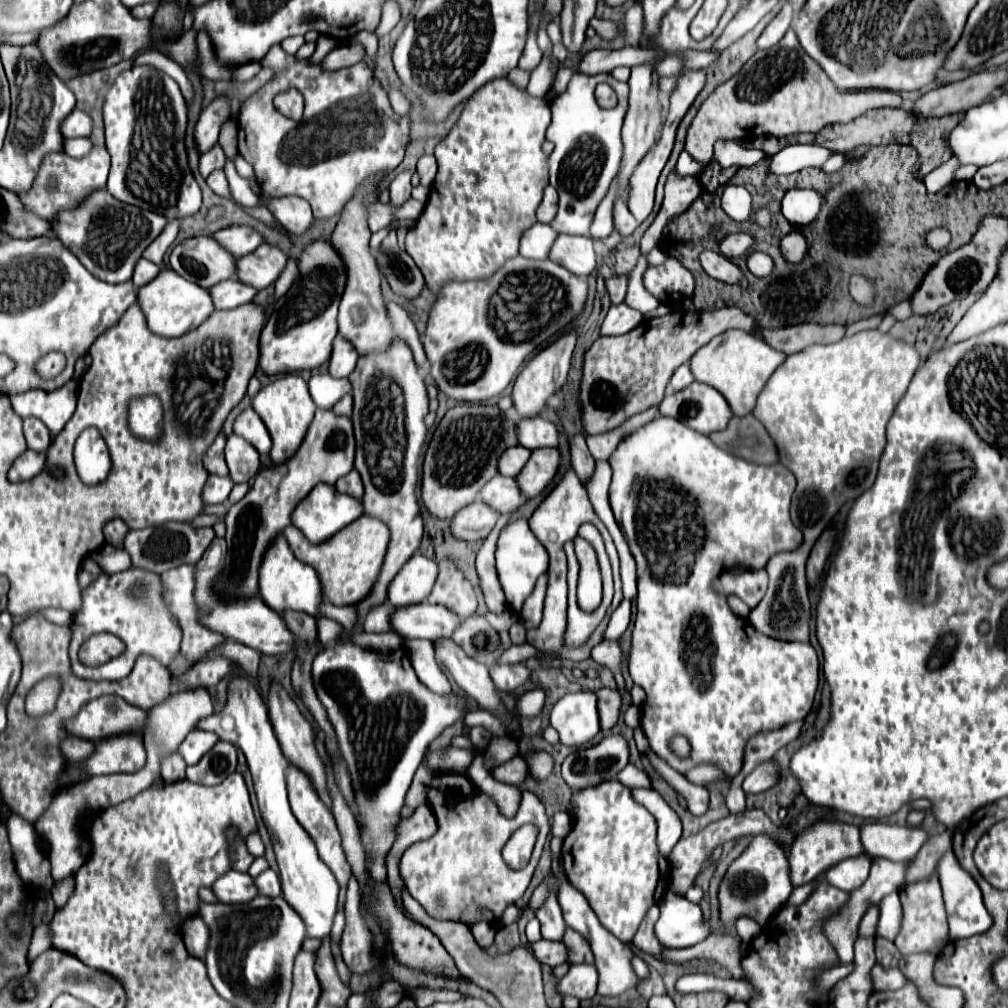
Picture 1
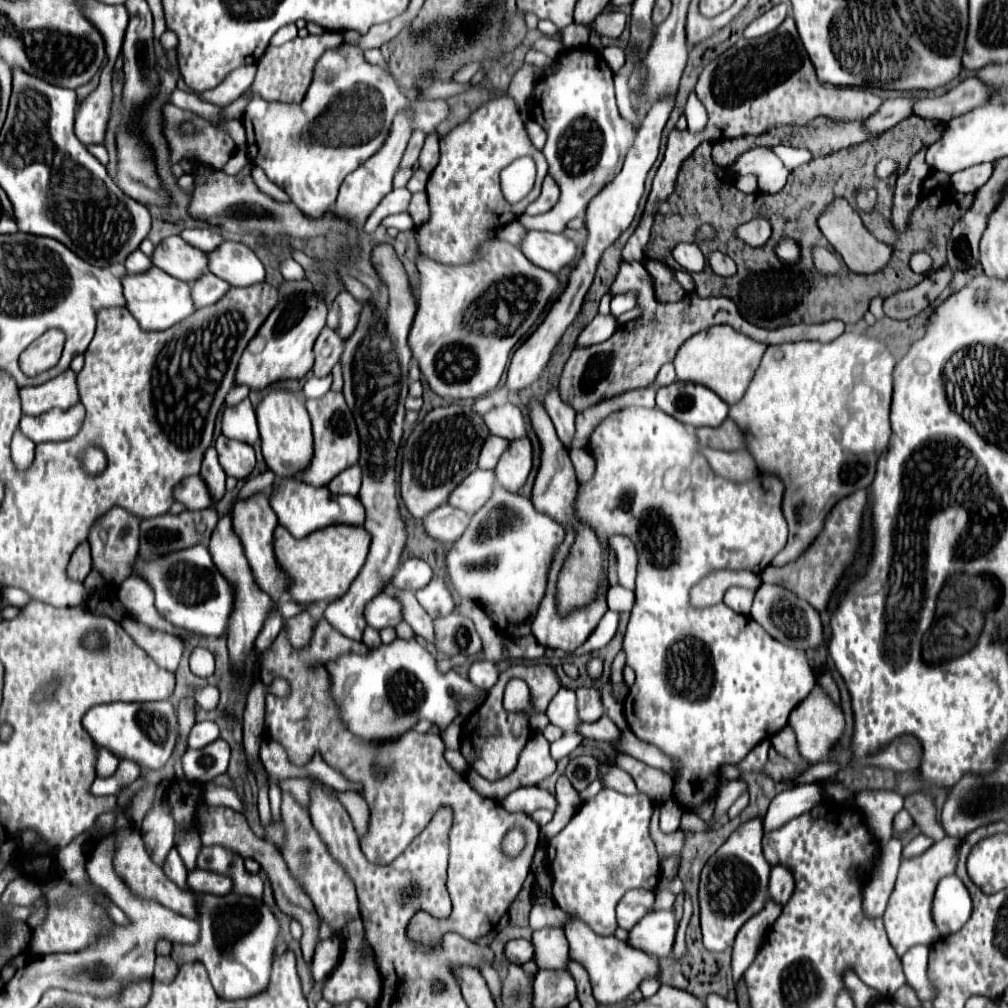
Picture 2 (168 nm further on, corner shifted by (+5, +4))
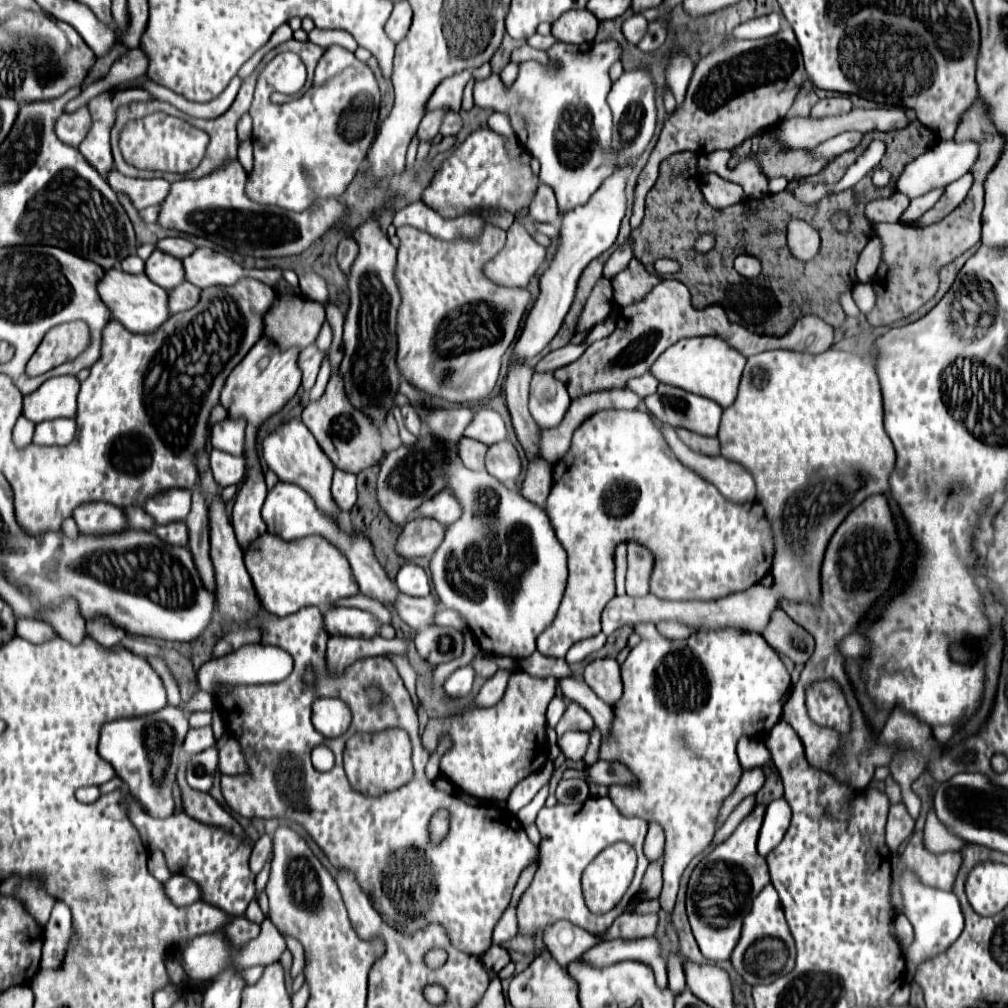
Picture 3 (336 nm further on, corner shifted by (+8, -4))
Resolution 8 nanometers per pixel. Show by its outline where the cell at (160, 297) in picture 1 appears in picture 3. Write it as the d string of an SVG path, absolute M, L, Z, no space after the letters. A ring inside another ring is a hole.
M119 269L105 271L103 279L97 283L97 293L101 301L109 307L111 317L117 319L125 329L133 333L151 333L157 327L161 327L169 319L167 309L167 291L159 285L145 279L145 275L129 275Z

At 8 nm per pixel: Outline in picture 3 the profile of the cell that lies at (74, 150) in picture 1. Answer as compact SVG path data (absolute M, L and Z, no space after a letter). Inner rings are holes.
M117 169L107 175L107 181L113 191L125 193L135 209L159 205L161 199L165 199L165 193L169 191L169 181L165 179L133 179L121 175Z

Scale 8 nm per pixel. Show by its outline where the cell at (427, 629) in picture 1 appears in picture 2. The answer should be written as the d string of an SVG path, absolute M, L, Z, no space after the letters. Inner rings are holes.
M386 593L376 595L376 599L372 599L372 603L368 603L366 607L366 623L372 625L374 629L396 627L402 621L404 617L402 617L400 601Z

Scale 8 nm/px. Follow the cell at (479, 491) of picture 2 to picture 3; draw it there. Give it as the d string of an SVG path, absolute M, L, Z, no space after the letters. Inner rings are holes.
M441 491L433 499L429 499L429 503L423 503L417 509L417 515L437 519L441 525L451 525L453 521L459 519L461 505L449 491Z

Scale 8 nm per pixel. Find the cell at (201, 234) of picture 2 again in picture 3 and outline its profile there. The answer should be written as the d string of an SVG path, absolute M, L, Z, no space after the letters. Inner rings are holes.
M167 237L167 239L157 241L157 249L165 251L177 259L183 259L195 251L195 245L183 237Z

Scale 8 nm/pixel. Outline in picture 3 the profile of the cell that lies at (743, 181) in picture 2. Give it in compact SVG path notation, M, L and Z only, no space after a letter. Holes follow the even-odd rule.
M715 173L701 177L701 193L705 195L705 201L715 209L723 209L723 207L735 205L741 199L745 199L741 185L721 179Z

